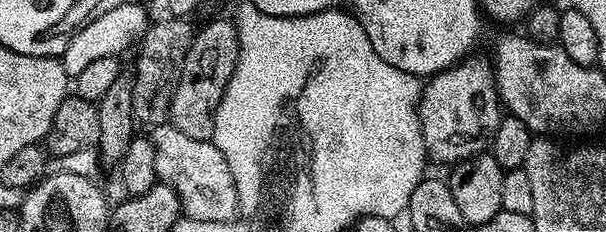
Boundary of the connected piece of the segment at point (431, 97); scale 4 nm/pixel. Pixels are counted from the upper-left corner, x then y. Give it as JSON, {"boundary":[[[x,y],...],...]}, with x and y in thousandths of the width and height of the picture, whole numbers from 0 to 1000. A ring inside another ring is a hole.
{"boundary":[[[772,241],[724,319],[710,323],[691,440],[693,547],[706,685],[749,707],[799,659],[820,569],[827,504],[823,379],[809,263]]]}

